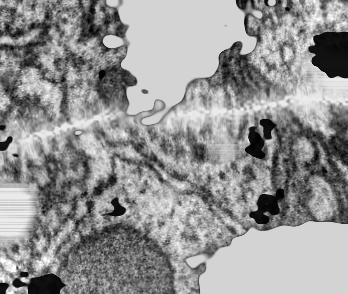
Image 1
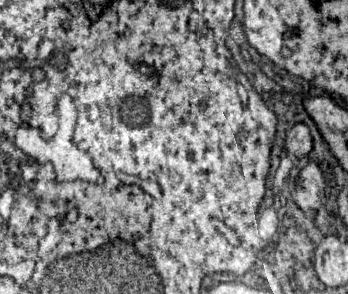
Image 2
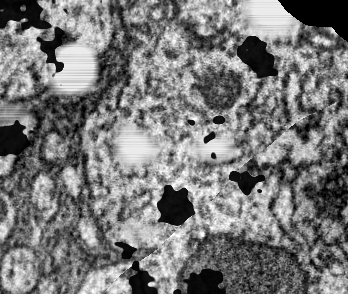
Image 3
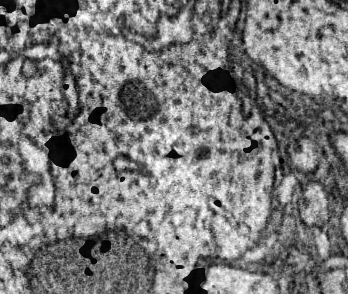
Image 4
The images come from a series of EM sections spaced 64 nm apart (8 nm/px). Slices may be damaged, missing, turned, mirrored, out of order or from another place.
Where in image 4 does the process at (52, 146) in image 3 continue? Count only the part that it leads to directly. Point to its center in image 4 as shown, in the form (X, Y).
(306, 161)

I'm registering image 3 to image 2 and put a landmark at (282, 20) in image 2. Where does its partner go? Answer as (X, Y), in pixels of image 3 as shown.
(72, 27)

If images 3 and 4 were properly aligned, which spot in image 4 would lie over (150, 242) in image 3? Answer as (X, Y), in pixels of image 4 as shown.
(207, 250)

